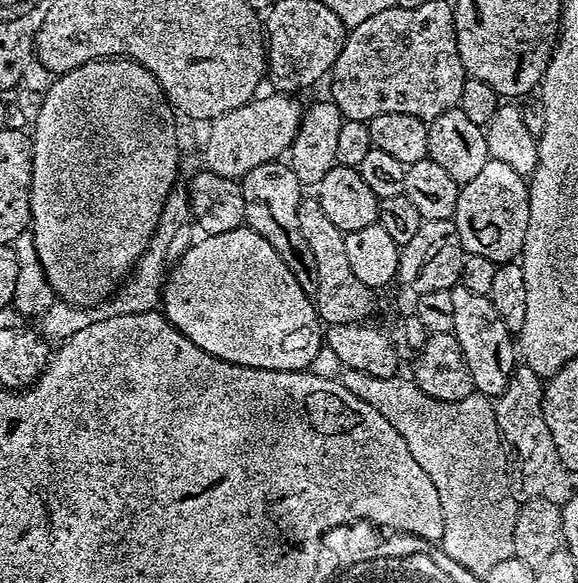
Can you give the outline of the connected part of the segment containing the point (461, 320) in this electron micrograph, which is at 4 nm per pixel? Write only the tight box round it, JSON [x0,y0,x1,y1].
[450,284,518,398]

